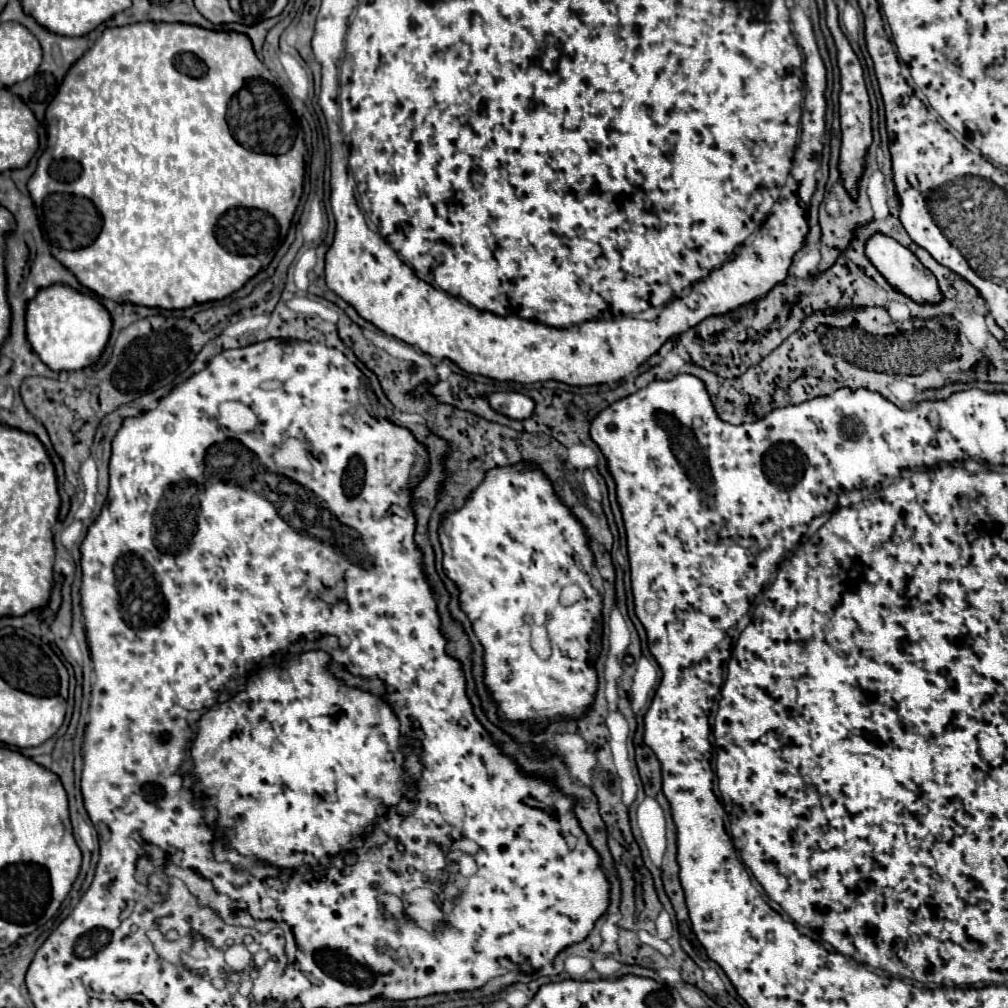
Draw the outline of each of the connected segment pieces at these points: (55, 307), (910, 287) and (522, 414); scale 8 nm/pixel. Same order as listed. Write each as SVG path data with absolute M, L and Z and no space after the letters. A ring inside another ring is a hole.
M52 284L38 290L36 298L28 302L26 336L32 350L50 370L80 370L96 362L110 338L110 314L92 296L80 294L66 284Z
M876 234L866 242L866 256L870 258L870 262L878 268L878 272L886 278L886 282L900 294L908 296L912 302L916 304L938 304L942 302L942 290L934 278L934 274L922 266L922 262L904 246L900 246L896 240L884 236L884 234Z
M498 392L498 394L490 394L488 396L492 408L496 412L502 412L514 420L524 420L532 414L534 410L534 402L532 398L528 398L526 394L518 394L518 392Z

